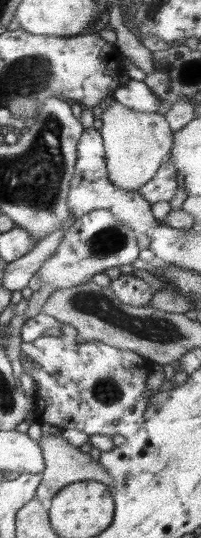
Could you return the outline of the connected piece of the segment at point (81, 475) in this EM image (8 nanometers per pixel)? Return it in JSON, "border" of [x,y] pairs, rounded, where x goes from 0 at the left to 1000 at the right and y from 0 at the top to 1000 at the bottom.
{"border":[[[209,809],[199,827],[229,872],[209,879],[209,892],[199,892],[189,907],[179,907],[169,928],[189,928],[234,948],[254,944],[259,928],[289,918],[289,913],[303,913],[348,898],[378,898],[378,894],[493,894],[493,898],[557,909],[557,890],[527,879],[527,872],[507,868],[502,859],[468,857],[448,844],[418,842],[393,833],[348,827],[348,822],[328,820],[308,810]]]}

